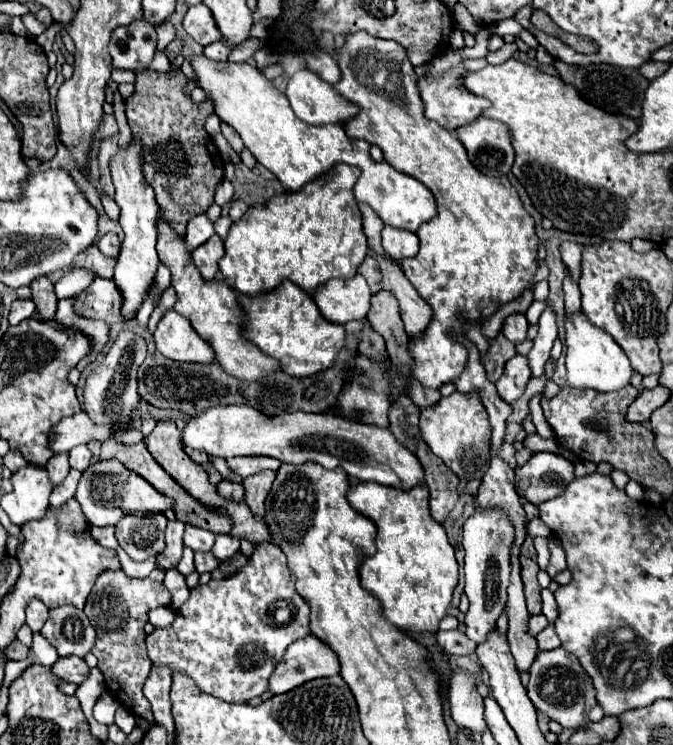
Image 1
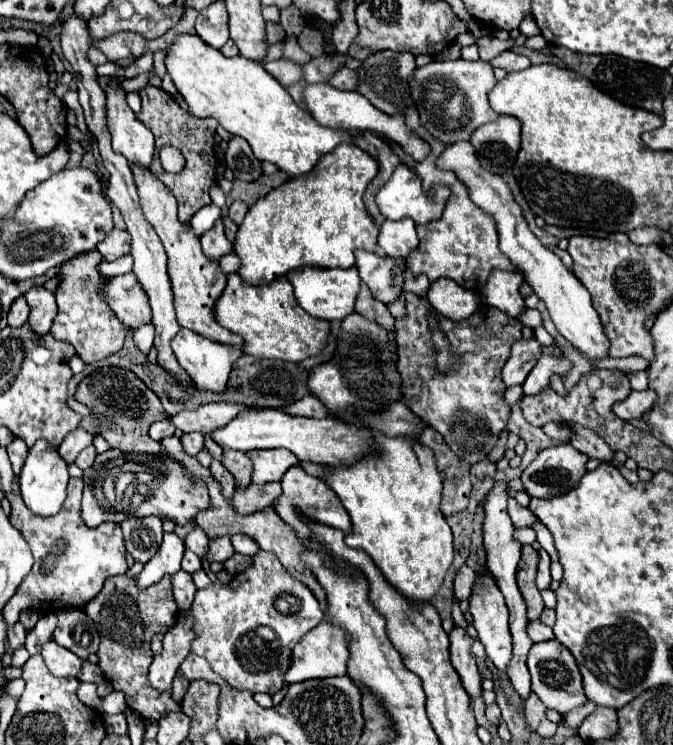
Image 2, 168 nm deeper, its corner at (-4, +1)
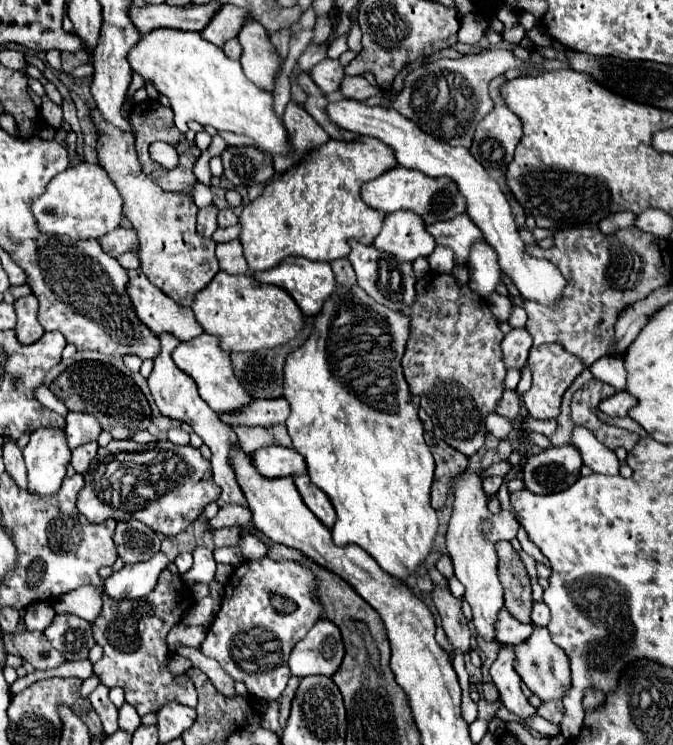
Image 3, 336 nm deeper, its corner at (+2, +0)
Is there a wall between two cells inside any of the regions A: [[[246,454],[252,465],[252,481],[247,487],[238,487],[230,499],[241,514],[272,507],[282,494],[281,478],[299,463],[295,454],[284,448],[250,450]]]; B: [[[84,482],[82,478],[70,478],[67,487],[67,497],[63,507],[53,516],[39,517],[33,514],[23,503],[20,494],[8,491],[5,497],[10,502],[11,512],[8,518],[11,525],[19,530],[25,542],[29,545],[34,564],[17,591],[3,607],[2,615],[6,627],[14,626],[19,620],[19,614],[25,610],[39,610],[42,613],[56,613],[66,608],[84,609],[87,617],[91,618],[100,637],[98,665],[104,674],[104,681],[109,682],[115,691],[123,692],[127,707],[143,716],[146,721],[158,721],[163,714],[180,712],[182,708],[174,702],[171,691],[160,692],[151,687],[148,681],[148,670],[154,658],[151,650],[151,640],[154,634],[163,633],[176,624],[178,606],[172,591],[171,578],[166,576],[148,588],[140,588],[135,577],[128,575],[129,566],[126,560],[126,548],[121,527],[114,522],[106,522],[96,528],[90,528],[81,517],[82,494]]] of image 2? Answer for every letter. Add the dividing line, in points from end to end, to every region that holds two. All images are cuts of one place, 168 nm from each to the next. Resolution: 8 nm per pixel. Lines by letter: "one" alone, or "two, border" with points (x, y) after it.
A: two, border (251, 481), (260, 484), (267, 481), (279, 482)
B: two, border (126, 574), (113, 574), (109, 576), (100, 590), (84, 608)

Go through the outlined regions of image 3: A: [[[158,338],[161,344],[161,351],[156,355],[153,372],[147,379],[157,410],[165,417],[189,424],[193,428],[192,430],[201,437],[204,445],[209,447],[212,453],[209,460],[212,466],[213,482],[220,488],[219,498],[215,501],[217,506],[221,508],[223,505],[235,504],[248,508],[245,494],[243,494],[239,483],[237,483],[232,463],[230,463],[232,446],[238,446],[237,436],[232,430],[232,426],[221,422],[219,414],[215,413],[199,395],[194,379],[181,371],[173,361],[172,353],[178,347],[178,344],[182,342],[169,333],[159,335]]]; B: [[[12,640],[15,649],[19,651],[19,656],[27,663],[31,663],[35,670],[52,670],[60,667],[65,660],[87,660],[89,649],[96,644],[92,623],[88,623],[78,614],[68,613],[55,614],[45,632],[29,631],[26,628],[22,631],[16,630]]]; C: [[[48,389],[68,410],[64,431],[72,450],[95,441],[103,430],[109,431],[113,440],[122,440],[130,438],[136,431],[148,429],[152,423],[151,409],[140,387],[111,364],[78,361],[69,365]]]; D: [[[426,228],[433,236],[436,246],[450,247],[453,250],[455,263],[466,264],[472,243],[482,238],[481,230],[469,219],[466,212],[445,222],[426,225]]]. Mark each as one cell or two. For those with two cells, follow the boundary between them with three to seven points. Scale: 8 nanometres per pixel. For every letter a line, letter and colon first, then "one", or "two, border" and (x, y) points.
A: one
B: two, border (44, 632), (43, 634), (48, 642), (65, 659)
C: two, border (68, 412), (90, 413), (103, 429)
D: one

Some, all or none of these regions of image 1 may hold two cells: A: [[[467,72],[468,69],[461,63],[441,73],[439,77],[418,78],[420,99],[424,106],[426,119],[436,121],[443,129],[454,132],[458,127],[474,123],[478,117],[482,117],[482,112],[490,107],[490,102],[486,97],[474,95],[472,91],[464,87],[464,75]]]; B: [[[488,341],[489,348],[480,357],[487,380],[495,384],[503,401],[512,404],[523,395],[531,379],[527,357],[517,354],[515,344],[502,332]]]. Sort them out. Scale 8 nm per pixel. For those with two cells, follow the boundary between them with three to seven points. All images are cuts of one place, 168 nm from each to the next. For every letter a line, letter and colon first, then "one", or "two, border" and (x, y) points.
A: one
B: two, border (516, 354), (504, 365), (495, 384)

